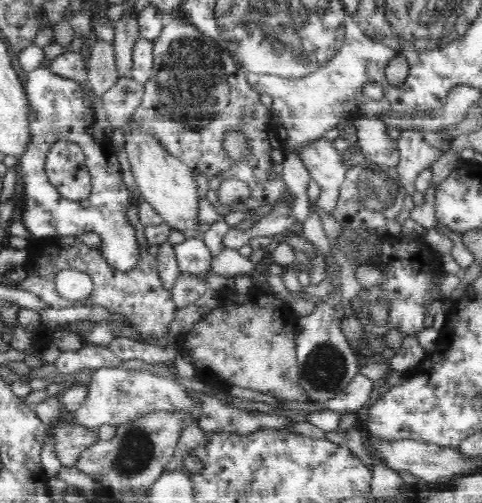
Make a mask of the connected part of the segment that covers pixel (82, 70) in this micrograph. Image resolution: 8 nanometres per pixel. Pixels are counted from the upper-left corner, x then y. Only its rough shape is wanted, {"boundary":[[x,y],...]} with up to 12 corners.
{"boundary":[[67,51],[46,64],[53,75],[69,77],[83,86],[91,101],[88,82],[80,53]]}

